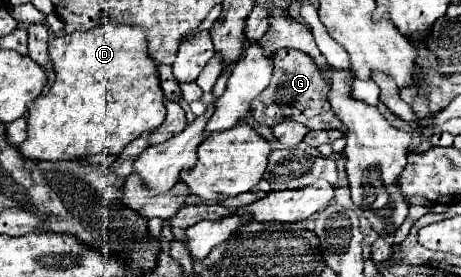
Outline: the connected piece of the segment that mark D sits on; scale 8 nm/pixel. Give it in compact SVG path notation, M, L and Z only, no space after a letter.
M104 21L88 31L76 31L48 41L48 53L54 63L56 83L28 107L28 139L18 147L26 159L62 161L80 159L96 153L122 153L122 149L146 131L164 123L164 91L160 87L158 63L148 57L146 31L136 25Z

